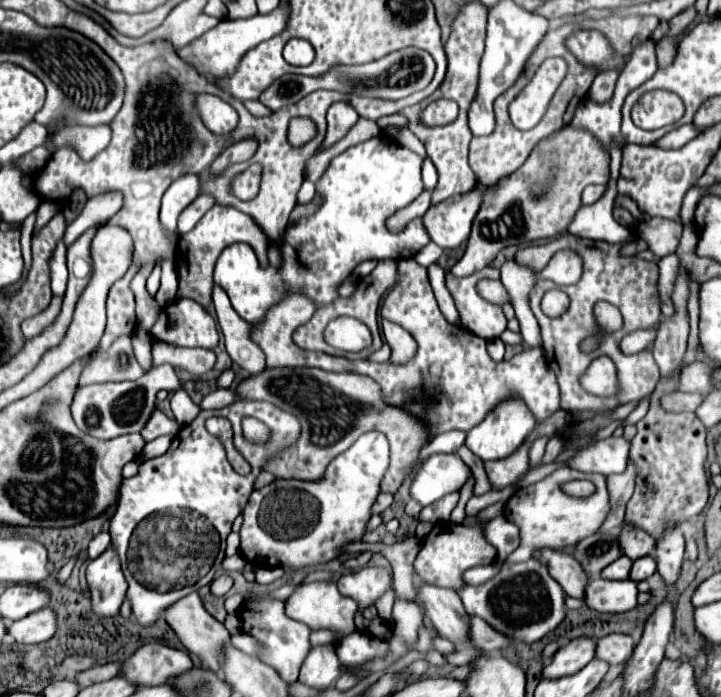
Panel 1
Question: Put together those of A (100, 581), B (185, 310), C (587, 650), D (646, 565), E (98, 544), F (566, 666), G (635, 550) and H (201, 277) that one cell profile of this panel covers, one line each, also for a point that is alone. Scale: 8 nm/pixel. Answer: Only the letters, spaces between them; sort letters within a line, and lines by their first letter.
A
B
C F
D
E
G
H

